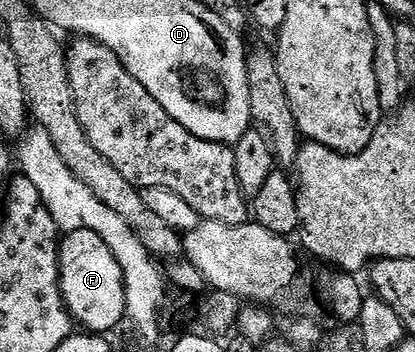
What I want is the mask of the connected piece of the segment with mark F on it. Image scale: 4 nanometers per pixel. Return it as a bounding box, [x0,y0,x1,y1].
[59,229,126,335]

